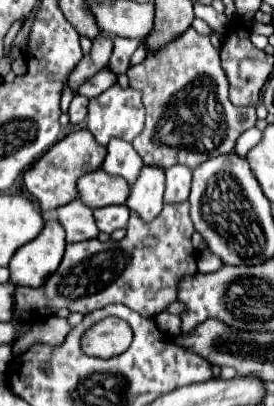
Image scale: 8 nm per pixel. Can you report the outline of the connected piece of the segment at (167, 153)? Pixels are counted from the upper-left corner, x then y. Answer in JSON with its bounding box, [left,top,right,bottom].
[127,28,255,168]

